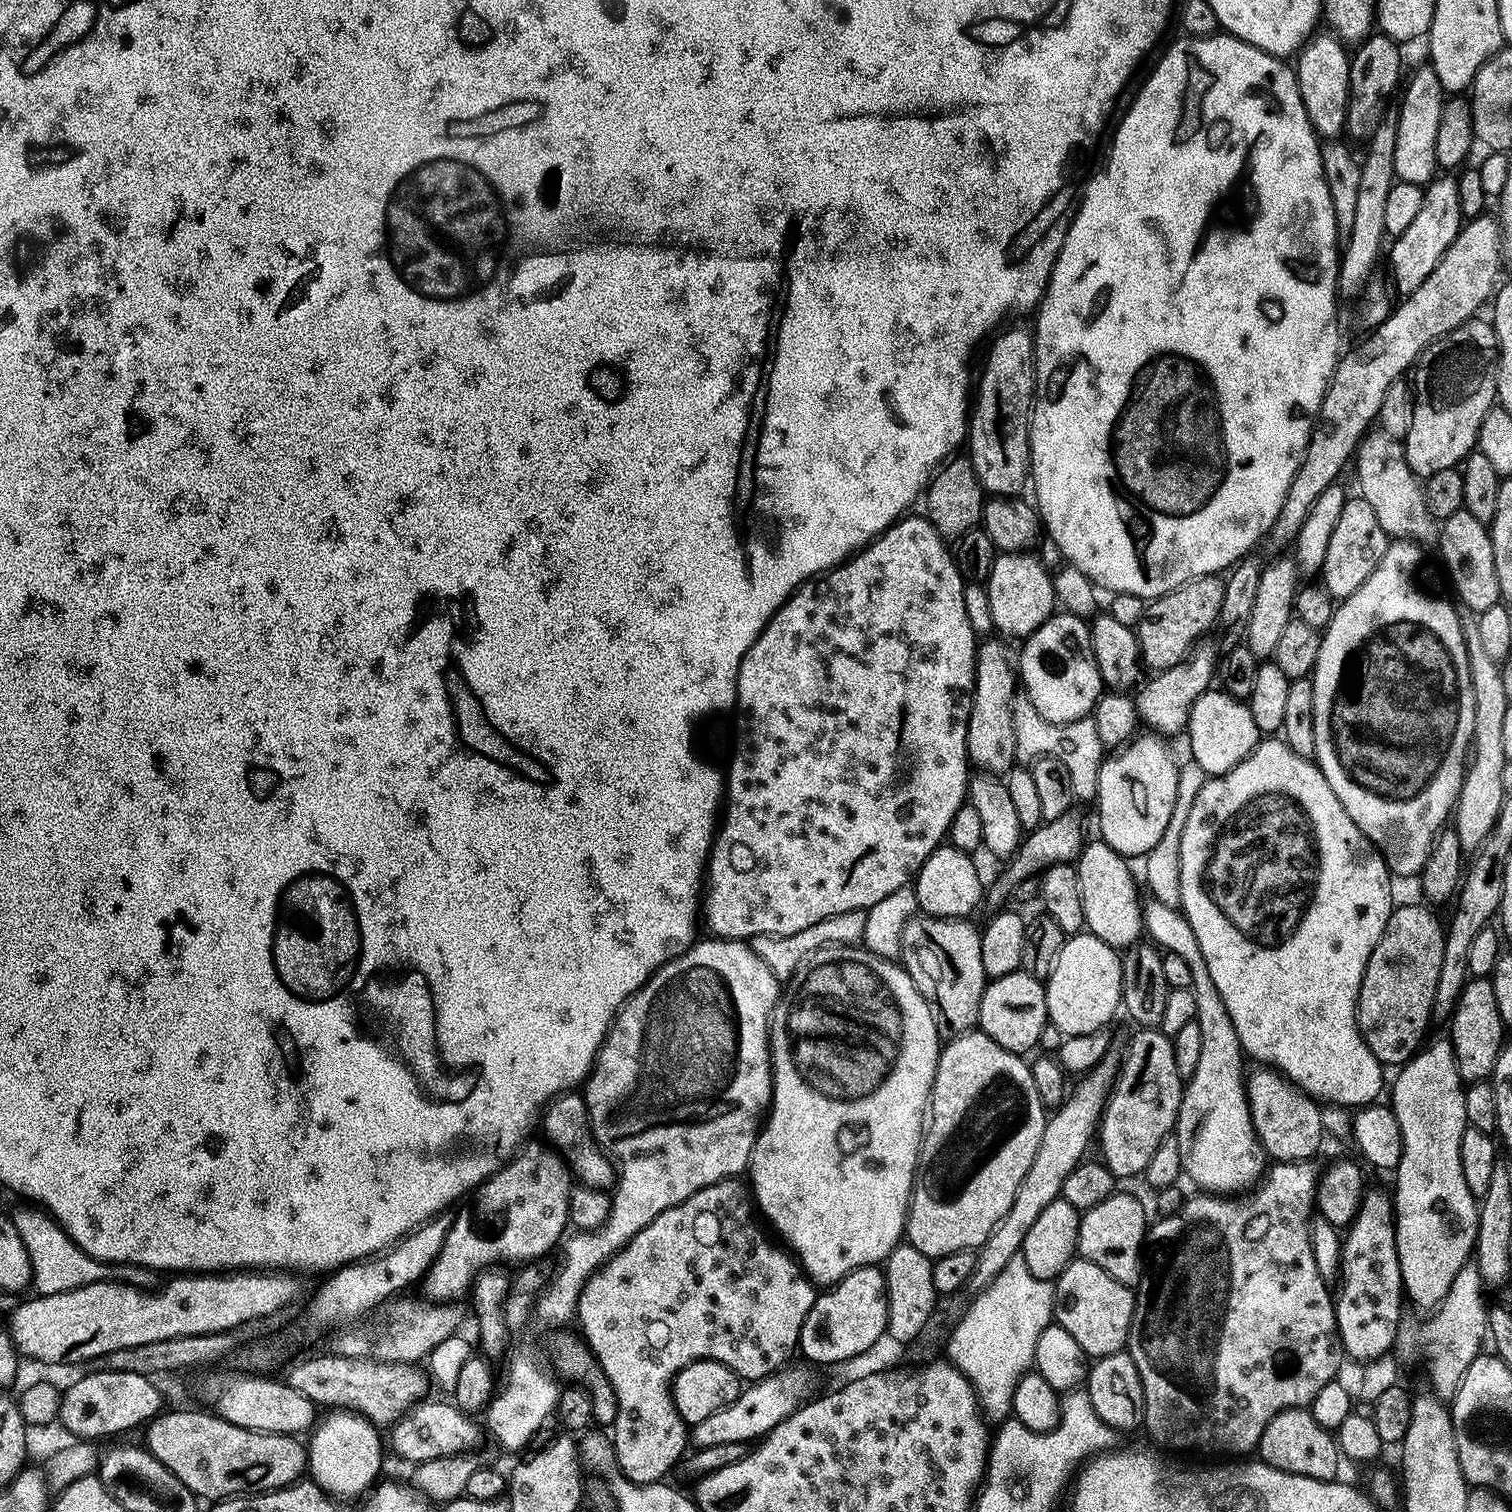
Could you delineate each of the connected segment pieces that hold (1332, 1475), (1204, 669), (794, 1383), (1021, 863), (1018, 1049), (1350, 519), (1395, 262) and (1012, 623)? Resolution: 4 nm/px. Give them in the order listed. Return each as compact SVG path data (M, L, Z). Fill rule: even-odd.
M1287 1408L1279 1412L1266 1430L1262 1430L1262 1438L1258 1445L1258 1456L1263 1463L1269 1464L1283 1472L1289 1472L1302 1478L1335 1481L1340 1472L1342 1457L1336 1437L1329 1429L1318 1426L1314 1422L1308 1408ZM1260 1452L1260 1453L1259 1453Z
M1201 643L1182 663L1176 664L1172 668L1157 671L1153 675L1156 677L1148 685L1145 683L1135 693L1136 715L1142 721L1143 727L1144 724L1148 727L1145 729L1164 738L1176 736L1179 732L1181 735L1187 729L1194 702L1198 702L1201 694L1213 687L1212 675L1216 672L1217 645L1215 643L1212 643L1213 645L1203 644Z
M785 1371L783 1374L773 1374L764 1380L749 1383L741 1391L739 1398L730 1406L718 1410L710 1418L698 1424L691 1425L690 1440L697 1449L727 1444L747 1445L747 1440L759 1441L774 1430L793 1412L805 1403L804 1395L808 1392L808 1384L800 1376Z
M1069 810L1056 820L1041 823L1021 841L1016 853L1003 865L1005 867L996 878L992 882L989 881L985 889L982 902L988 913L1003 911L1011 901L1018 884L1025 879L1037 877L1054 865L1073 863L1079 857L1085 837L1083 838L1082 822L1075 812Z
M1017 970L985 983L978 1028L1007 1052L1028 1054L1031 1048L1033 1050L1037 1047L1040 1035L1049 1024L1048 994L1045 985L1038 978Z
M1363 498L1345 499L1342 514L1338 514L1338 523L1334 534L1330 534L1330 546L1326 546L1326 562L1322 569L1322 583L1333 598L1343 598L1354 594L1358 586L1370 578L1370 574L1380 565L1380 559L1386 554L1390 543L1389 536L1378 526L1378 518Z
M1452 174L1441 175L1424 188L1422 210L1418 210L1408 229L1402 230L1402 234L1391 241L1392 249L1389 252L1387 249L1386 260L1388 256L1388 264L1392 267L1392 280L1400 294L1418 290L1418 286L1422 286L1422 282L1426 282L1426 278L1434 274L1434 266L1438 266L1442 254L1446 254L1454 238L1460 235L1461 227L1457 177Z
M1023 552L997 555L992 562L992 571L986 578L986 589L993 629L1004 638L1031 636L1034 630L1041 628L1053 616L1058 604L1050 572L1040 564L1035 555Z

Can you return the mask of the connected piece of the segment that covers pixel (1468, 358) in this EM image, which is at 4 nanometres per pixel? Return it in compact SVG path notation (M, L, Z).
M1462 327L1447 332L1442 339L1433 342L1414 365L1416 384L1414 383L1413 422L1402 443L1404 460L1418 478L1427 478L1440 470L1463 465L1465 458L1477 447L1476 439L1486 414L1497 403L1497 353L1487 352L1474 337L1468 336L1468 331L1467 327Z

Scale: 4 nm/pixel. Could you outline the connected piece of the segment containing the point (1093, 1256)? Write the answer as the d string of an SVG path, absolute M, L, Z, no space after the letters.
M1117 1191L1104 1201L1089 1208L1080 1217L1076 1247L1083 1259L1102 1266L1110 1278L1135 1289L1142 1275L1142 1249L1146 1244L1144 1208L1128 1192Z

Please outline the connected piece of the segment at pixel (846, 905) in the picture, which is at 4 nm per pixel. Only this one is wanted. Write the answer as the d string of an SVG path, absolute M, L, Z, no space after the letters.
M908 514L908 515L905 515L905 516L904 516L904 517L903 517L903 518L901 518L901 519L899 519L899 520L897 520L897 521L896 521L896 523L895 523L895 524L893 524L893 525L892 525L892 527L891 527L891 528L888 528L888 529L887 529L887 531L885 531L885 532L884 532L884 535L882 535L882 536L878 536L878 537L876 537L876 539L875 539L875 540L873 540L873 541L872 541L872 543L871 543L871 544L869 544L869 545L868 545L868 547L867 547L867 548L863 548L863 549L861 549L861 550L860 550L860 551L859 551L859 552L857 552L857 553L856 553L856 555L855 555L855 556L853 556L853 557L851 557L851 558L849 558L849 559L847 559L847 560L845 560L845 561L844 561L844 563L842 563L842 564L840 564L840 565L839 565L839 567L837 567L837 568L834 568L834 569L832 569L832 571L831 571L831 572L826 572L826 573L823 573L823 574L821 574L821 575L819 575L819 576L817 576L817 577L815 577L815 578L813 578L813 579L811 579L811 580L809 580L809 581L808 581L808 583L807 583L807 584L802 584L802 585L800 585L800 587L799 587L799 588L797 588L797 589L796 589L796 591L795 591L795 592L793 592L793 593L792 593L792 595L791 595L791 596L789 596L789 598L788 598L788 601L786 601L786 603L784 603L784 605L783 605L783 607L781 607L781 608L780 608L780 609L778 609L778 610L777 610L777 611L776 611L776 613L775 613L775 615L773 615L773 616L772 616L772 621L770 621L770 623L769 623L769 624L768 624L768 625L767 625L767 627L765 627L765 628L764 628L764 632L763 632L763 633L762 633L762 634L761 634L761 636L759 636L759 638L758 638L758 639L757 639L757 640L756 640L756 641L755 641L755 642L754 642L754 646L750 646L750 650L749 650L749 651L748 651L748 653L746 653L746 655L744 655L744 657L743 657L743 658L742 658L742 662L741 662L741 663L740 663L740 670L739 670L739 672L738 672L738 682L737 682L737 683L736 683L736 708L737 708L737 709L738 709L738 713L739 713L739 712L740 712L740 733L738 733L738 734L737 734L737 736L736 736L736 749L734 749L734 750L733 750L733 752L732 752L732 761L730 761L730 762L729 762L729 764L726 764L726 807L725 807L725 808L724 808L724 809L723 809L723 812L722 812L722 823L721 823L721 824L720 824L720 825L719 825L719 828L718 828L718 831L717 831L717 833L716 833L716 835L715 835L715 837L714 837L714 839L713 839L713 841L712 841L712 850L711 850L711 852L709 852L709 853L708 853L708 866L707 866L707 869L706 869L706 891L705 891L705 892L704 892L704 893L703 893L703 896L702 896L702 920L703 920L703 923L704 923L704 920L705 920L705 922L706 922L706 923L708 923L708 928L709 928L709 930L710 930L710 931L712 931L712 932L709 932L709 933L711 933L711 935L712 935L712 936L713 936L713 937L716 937L716 938L719 938L719 939L721 939L721 940L742 940L742 941L745 941L745 942L748 942L748 941L751 941L751 939L752 939L752 937L753 937L753 936L758 936L758 935L768 935L768 936L770 936L770 937L771 937L771 938L779 938L779 937L784 937L784 936L790 936L790 935L794 935L794 934L798 934L798 932L799 932L799 931L802 931L802 930L804 930L804 929L806 929L806 928L807 928L807 927L810 927L810 926L814 926L814 924L815 924L815 923L818 923L818 922L822 922L822 921L823 921L823 920L824 920L824 919L830 919L830 918L831 918L831 916L834 916L834 915L840 915L840 914L846 914L846 913L847 913L847 912L848 912L848 911L865 911L865 910L867 910L867 909L870 909L870 908L872 908L872 907L873 907L873 906L874 906L874 905L875 905L875 904L876 904L876 903L878 903L878 902L880 902L880 901L881 901L881 900L883 900L883 899L884 899L884 898L886 898L886 896L887 896L887 895L890 895L890 894L894 894L894 892L895 892L895 891L897 891L897 890L899 890L899 889L900 889L900 888L901 888L901 887L903 887L903 886L904 886L904 885L907 885L907 884L908 884L908 883L909 883L909 881L911 881L911 880L912 880L912 879L913 879L913 877L915 877L915 875L916 875L916 873L917 873L917 872L919 872L919 870L920 870L920 868L921 868L921 867L922 867L922 866L923 866L923 864L924 864L924 863L925 863L925 862L926 862L926 858L927 858L927 857L928 857L928 856L929 856L929 855L930 855L930 854L931 854L931 853L932 853L932 852L933 852L933 850L934 850L934 849L935 849L935 848L938 848L938 847L941 847L941 845L943 845L943 844L944 844L944 843L945 843L945 840L946 840L946 837L947 837L947 836L948 836L948 835L949 835L949 828L950 828L950 826L951 826L951 824L952 824L952 820L953 820L953 818L954 818L954 817L955 817L955 815L956 815L956 814L958 814L958 812L959 812L959 810L960 810L960 808L961 808L961 807L963 807L963 806L964 806L964 805L965 805L965 804L966 804L966 797L967 797L967 796L968 796L968 786L969 786L969 779L970 779L970 771L969 771L969 772L968 772L968 768L969 768L969 769L970 769L970 761L969 761L969 758L968 758L968 747L967 747L967 746L966 746L966 730L967 730L967 729L968 729L968 715L969 715L969 714L970 714L970 710L971 710L971 709L972 709L972 692L973 692L973 691L974 691L974 690L975 690L975 689L976 689L976 653L977 653L977 651L978 651L978 637L977 637L977 634L976 634L976 632L975 632L975 630L973 630L973 629L972 629L972 628L971 628L971 624L970 624L970 620L969 620L969 618L967 618L967 614L966 614L966 602L965 602L965 601L964 601L964 590L965 590L965 587L966 587L966 580L965 580L965 577L964 577L964 576L963 576L963 575L962 575L962 573L961 573L961 570L960 570L960 566L959 566L959 563L957 563L957 561L956 561L956 560L955 560L955 559L954 559L954 556L953 556L953 553L952 553L952 556L951 556L951 554L950 554L950 553L948 553L948 548L949 548L949 545L948 545L948 544L947 544L947 543L946 543L946 541L945 541L945 539L944 539L944 537L943 537L943 536L940 536L940 535L939 535L939 534L938 534L938 530L937 530L937 529L936 529L936 528L935 528L935 526L933 526L933 525L932 525L932 523L930 523L930 522L929 522L929 520L927 520L927 518L925 518L925 517L924 517L924 516L923 516L923 515L920 515L920 516L912 516L912 515L913 515L913 514Z

